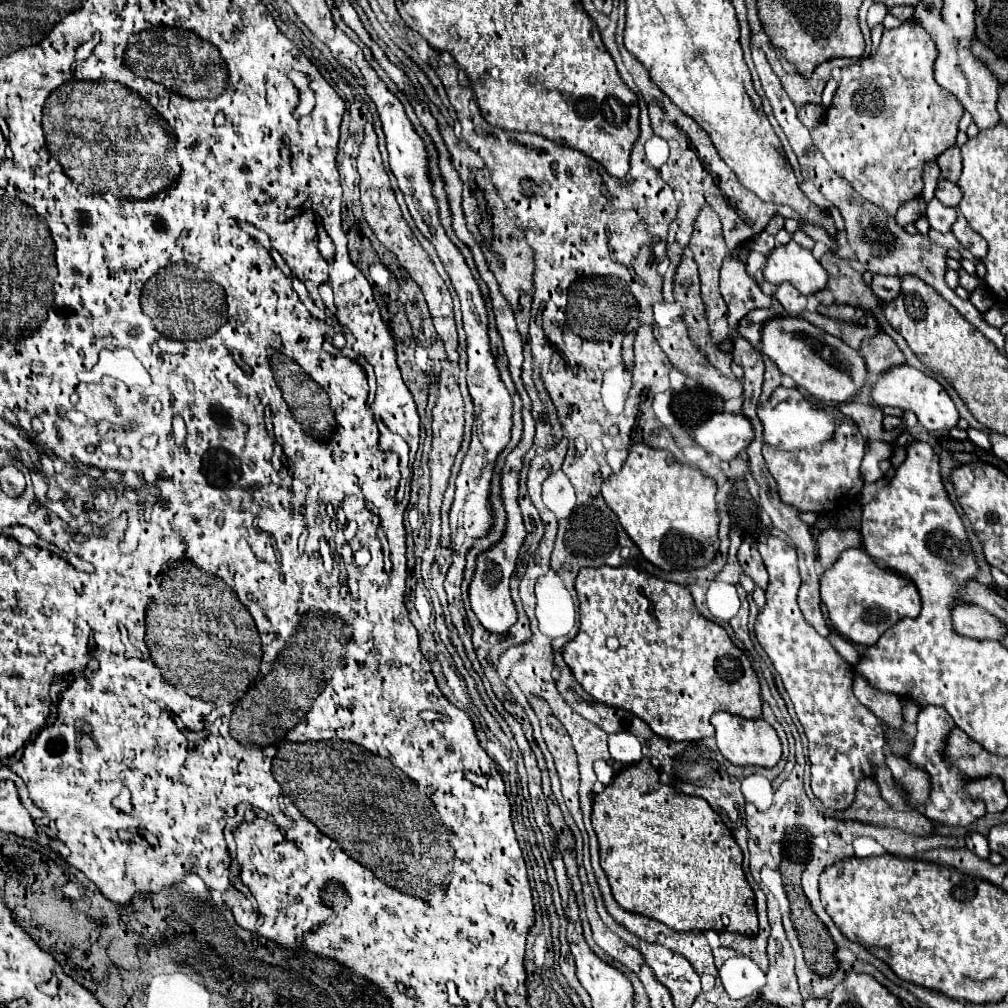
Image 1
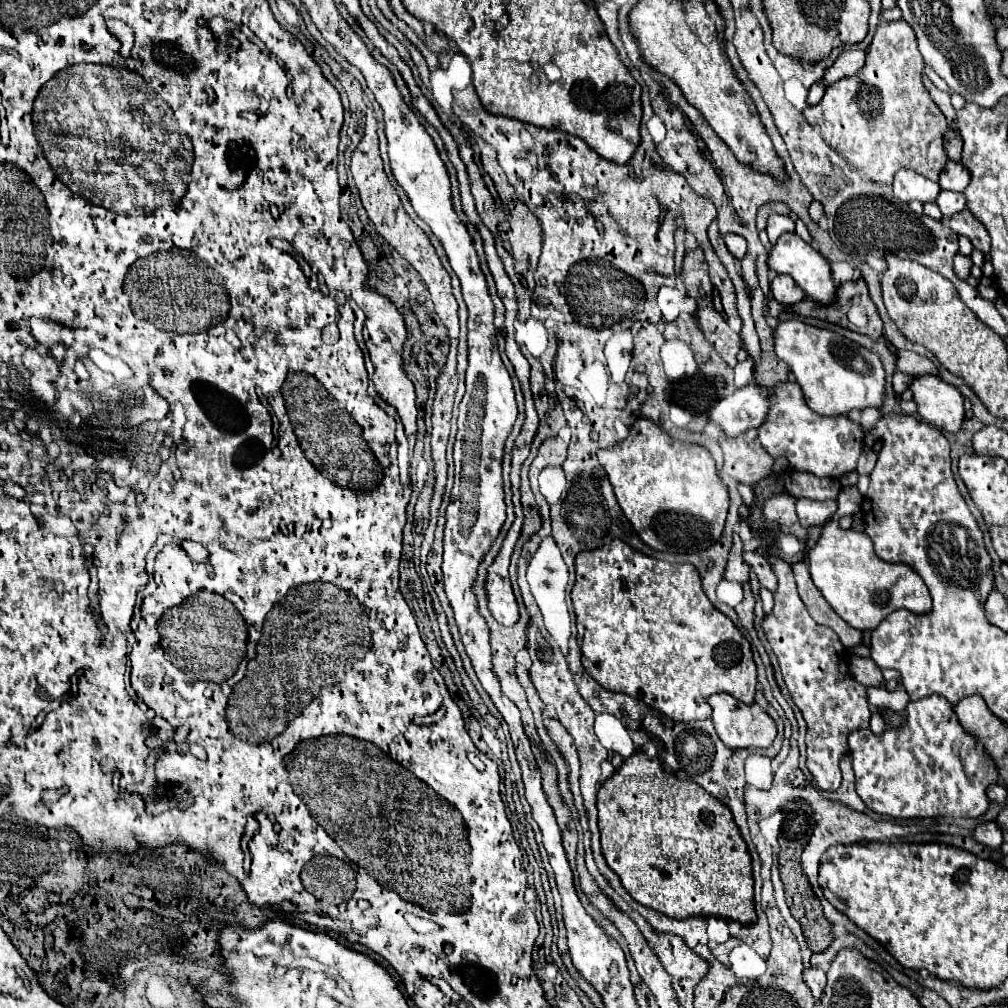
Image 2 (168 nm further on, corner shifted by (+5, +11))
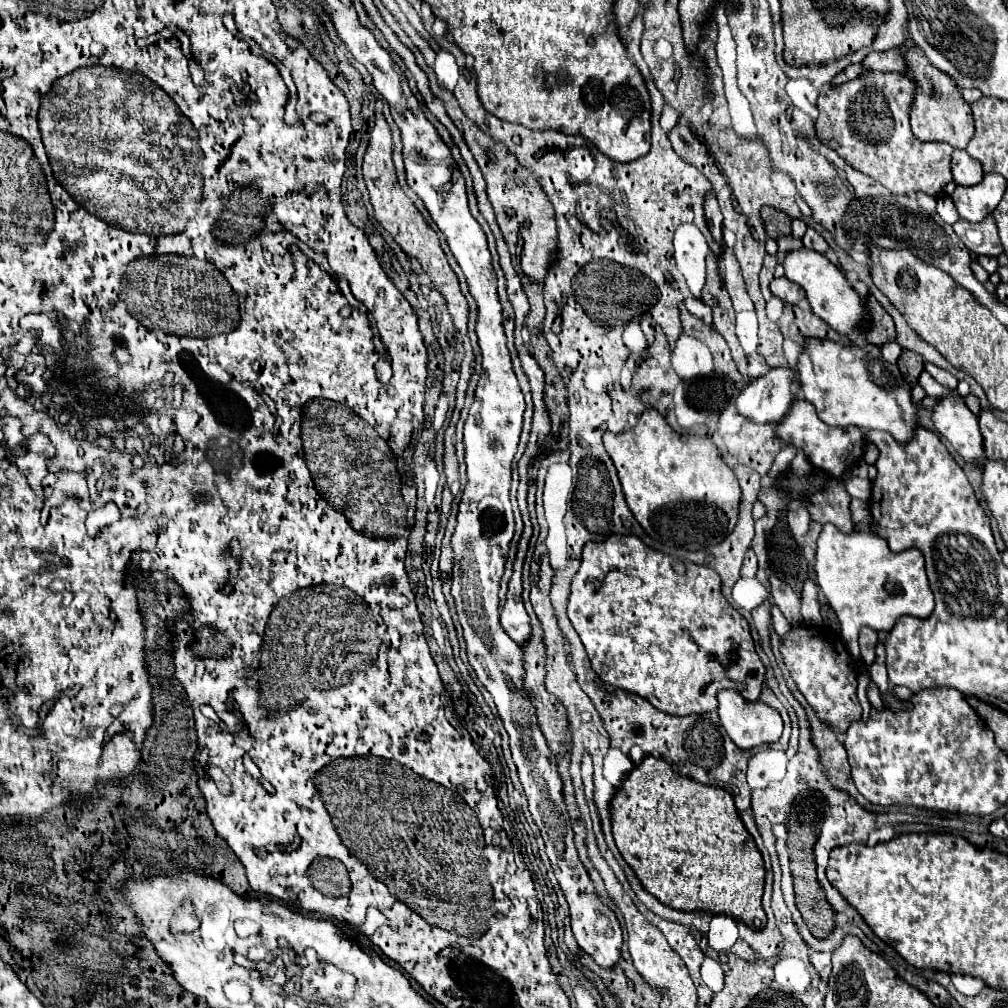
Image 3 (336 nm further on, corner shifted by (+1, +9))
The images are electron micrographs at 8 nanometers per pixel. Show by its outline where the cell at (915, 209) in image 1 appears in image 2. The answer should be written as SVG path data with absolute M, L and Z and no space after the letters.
M900 170L894 176L894 196L906 204L912 200L920 200L922 204L934 202L938 194L940 194L938 182L932 182L912 170Z

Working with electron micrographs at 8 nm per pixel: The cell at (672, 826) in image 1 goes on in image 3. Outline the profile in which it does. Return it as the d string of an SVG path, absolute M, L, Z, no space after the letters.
M646 756L642 764L634 766L618 794L612 798L610 812L612 832L620 854L632 866L644 888L660 902L688 912L702 910L728 914L750 928L762 928L762 922L766 924L766 914L762 912L764 860L726 790L684 778L660 758Z

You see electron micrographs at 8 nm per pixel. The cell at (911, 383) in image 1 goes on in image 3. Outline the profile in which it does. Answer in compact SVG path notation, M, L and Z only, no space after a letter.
M960 396L942 398L932 412L932 422L966 462L984 464L984 438L978 428L978 416L966 408Z

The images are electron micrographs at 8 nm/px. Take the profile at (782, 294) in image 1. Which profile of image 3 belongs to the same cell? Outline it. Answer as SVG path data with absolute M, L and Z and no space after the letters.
M786 276L774 278L774 280L770 282L770 290L772 290L774 296L778 296L778 298L780 298L782 302L786 302L786 304L798 304L800 300L804 300L804 290L802 290L802 286L790 282Z

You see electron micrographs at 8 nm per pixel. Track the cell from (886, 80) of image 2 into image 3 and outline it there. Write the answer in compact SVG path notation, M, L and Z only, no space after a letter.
M866 72L856 80L850 80L840 86L828 86L822 90L818 98L818 118L816 118L816 136L822 144L836 150L844 162L852 168L872 176L876 182L884 184L894 194L910 194L910 192L926 192L930 196L938 196L942 188L952 182L950 156L952 146L944 142L920 142L912 136L908 114L912 106L912 82L904 78L904 74L896 72Z

